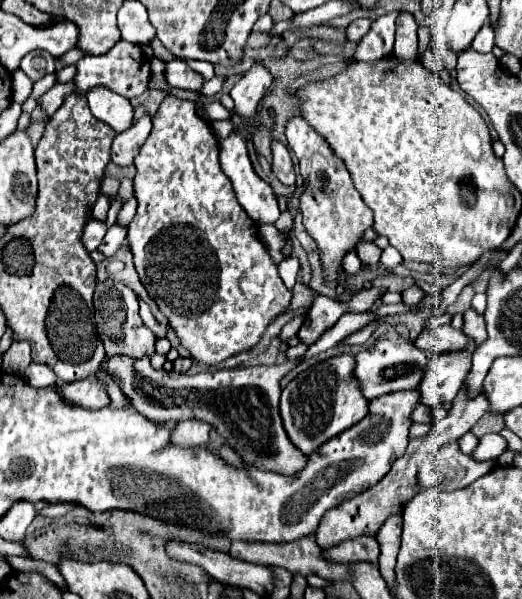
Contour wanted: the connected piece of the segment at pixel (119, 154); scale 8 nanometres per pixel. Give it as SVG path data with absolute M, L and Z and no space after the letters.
M144 113L128 131L114 137L112 143L112 161L116 165L132 165L140 147L152 131L152 115Z

